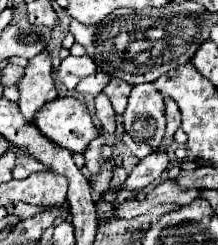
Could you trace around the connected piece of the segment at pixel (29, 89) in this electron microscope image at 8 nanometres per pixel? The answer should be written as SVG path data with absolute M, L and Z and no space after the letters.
M40 52L28 60L26 74L18 82L18 96L18 110L26 122L32 122L44 104L56 100L58 94L52 80L52 64L48 52Z

